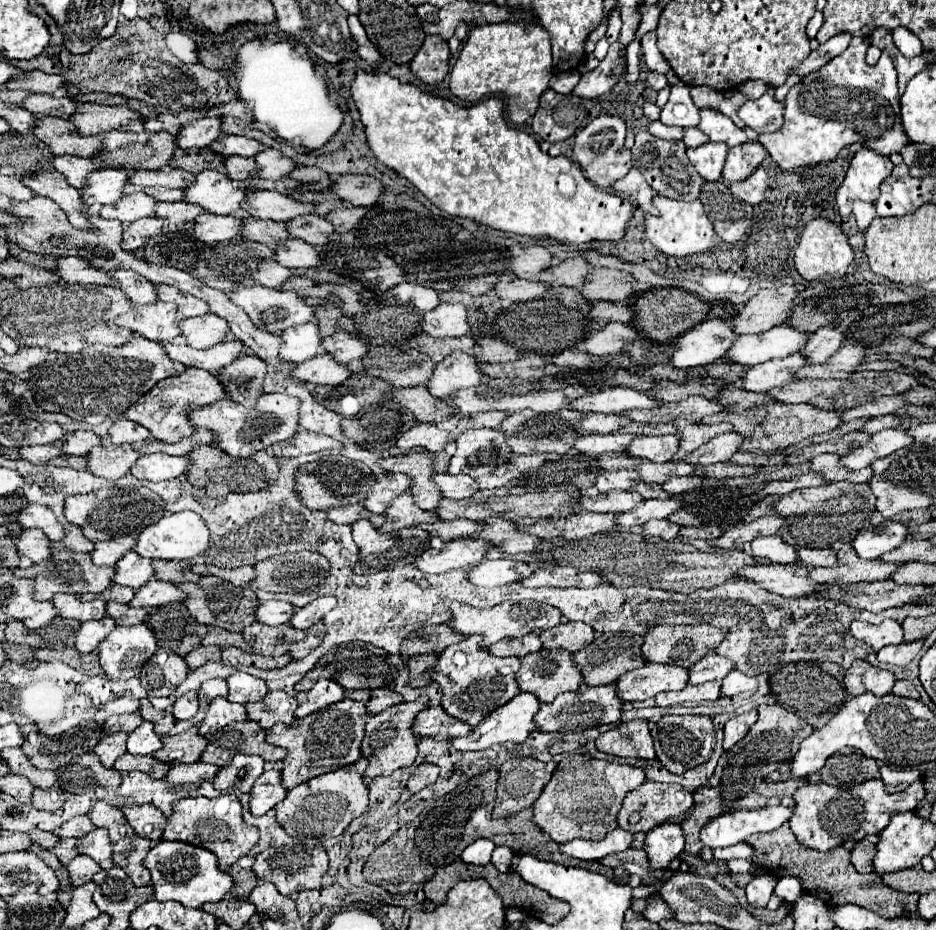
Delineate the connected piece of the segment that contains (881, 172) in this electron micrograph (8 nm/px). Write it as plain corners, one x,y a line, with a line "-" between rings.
863,147
859,149
851,165
847,169
847,175
841,183
841,187
835,193
837,209
841,217
849,217
853,209
853,201
875,201
879,197
879,185
891,175
893,163
887,157
877,155
875,151

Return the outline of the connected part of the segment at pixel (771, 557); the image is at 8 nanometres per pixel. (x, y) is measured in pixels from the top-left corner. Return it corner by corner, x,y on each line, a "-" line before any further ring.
779,535
771,537
761,537
751,543
751,553
759,561
767,559
769,563
781,563
781,565
791,565
797,561
797,549
791,547
789,543
783,543

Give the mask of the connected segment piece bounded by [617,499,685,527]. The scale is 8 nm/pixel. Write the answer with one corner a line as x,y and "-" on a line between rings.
649,499
645,503
641,503
639,507
627,511
627,513
621,513
617,523
623,527
631,527
631,525
643,525
651,519
667,519
675,511
683,509
683,505
685,505
683,499
667,499
667,501

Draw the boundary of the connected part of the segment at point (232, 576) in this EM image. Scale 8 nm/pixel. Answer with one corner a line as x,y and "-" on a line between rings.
207,565
207,573
211,575
217,575
233,585
245,585
245,583
251,583
253,581
253,573
255,573
255,567
253,565
243,565
243,567
237,567
237,569
221,569
221,567
209,567

